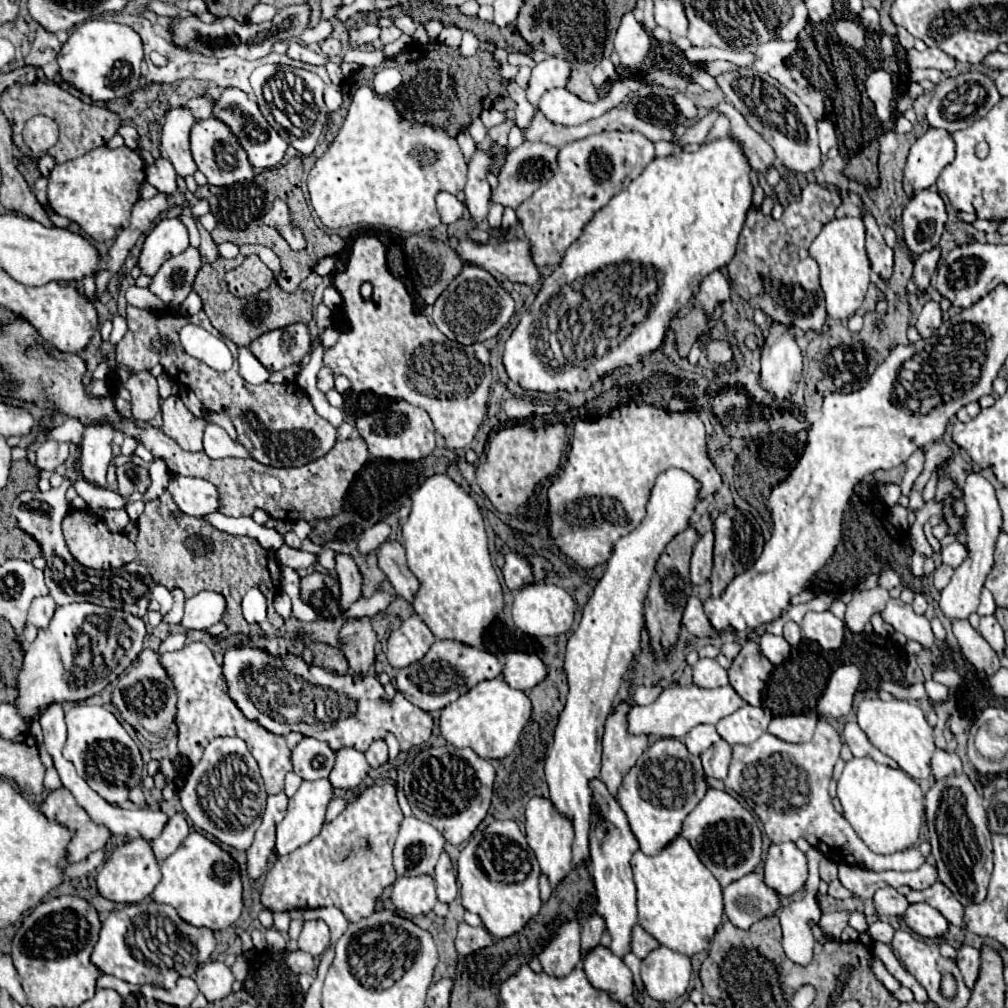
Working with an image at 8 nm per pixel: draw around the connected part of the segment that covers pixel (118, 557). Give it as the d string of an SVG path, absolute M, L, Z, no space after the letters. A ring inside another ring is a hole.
M74 509L74 511L70 511L64 517L64 521L62 521L62 531L64 531L64 539L66 539L66 545L68 545L70 553L84 567L114 569L114 567L128 565L128 563L132 563L136 559L136 547L134 547L134 543L124 533L112 533L100 517L92 515L86 509L78 509L78 511Z

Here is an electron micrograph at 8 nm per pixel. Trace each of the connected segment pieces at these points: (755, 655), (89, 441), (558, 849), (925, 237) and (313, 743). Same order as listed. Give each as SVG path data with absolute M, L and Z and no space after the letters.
M748 641L742 645L740 655L732 661L732 667L728 669L728 677L736 693L746 703L758 707L762 701L766 679L770 677L771 672L772 663L760 653L754 641Z
M108 423L88 425L82 437L82 475L96 487L106 487L106 471L112 461L114 429Z
M534 797L534 799L530 799L530 803L526 807L526 837L528 837L528 845L536 853L540 871L548 877L550 885L556 887L568 875L568 869L572 869L572 851L570 851L572 841L574 841L572 823L568 819L564 819L562 815L558 815L558 811L550 803L550 799Z
M934 187L912 197L902 215L904 241L916 259L920 253L938 245L946 225L946 205Z
M304 737L292 749L292 765L294 773L306 781L326 779L334 765L334 751L324 741Z

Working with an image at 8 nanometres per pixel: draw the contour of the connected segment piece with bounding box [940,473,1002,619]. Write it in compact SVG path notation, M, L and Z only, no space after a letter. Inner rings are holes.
M970 473L964 485L964 499L966 499L966 519L964 519L964 543L968 549L966 561L954 569L952 581L942 589L940 597L940 609L948 619L968 619L970 613L976 611L980 603L980 591L984 587L986 575L992 571L994 561L994 549L996 549L996 537L1002 533L1002 517L1000 517L1000 505L996 501L996 493L986 489L994 489L982 475Z

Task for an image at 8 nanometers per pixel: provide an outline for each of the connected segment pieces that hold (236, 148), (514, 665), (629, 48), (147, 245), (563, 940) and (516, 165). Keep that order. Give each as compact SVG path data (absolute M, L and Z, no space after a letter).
M208 117L204 121L196 121L192 131L190 131L190 147L192 147L192 157L198 165L198 169L208 177L210 185L226 187L238 181L250 181L254 177L254 169L248 161L248 155L244 153L244 147L240 145L238 137L224 125L224 121L216 117Z
M506 653L504 657L504 681L520 691L528 691L540 685L548 677L548 665L534 653Z
M626 13L618 27L614 45L616 45L616 53L620 55L620 63L624 67L640 69L650 51L652 39L644 31L644 27L634 19L634 15Z
M178 217L160 219L152 233L146 237L140 263L144 275L156 275L160 265L168 261L168 257L176 257L188 249L188 229Z
M568 921L560 925L538 959L550 977L566 977L582 961L578 923Z
M524 141L520 147L512 149L506 157L504 167L498 173L498 189L492 191L492 201L500 203L502 207L512 207L516 209L524 199L528 199L544 181L548 181L552 177L552 173L558 169L558 147L546 145L546 143L532 143L532 141Z

